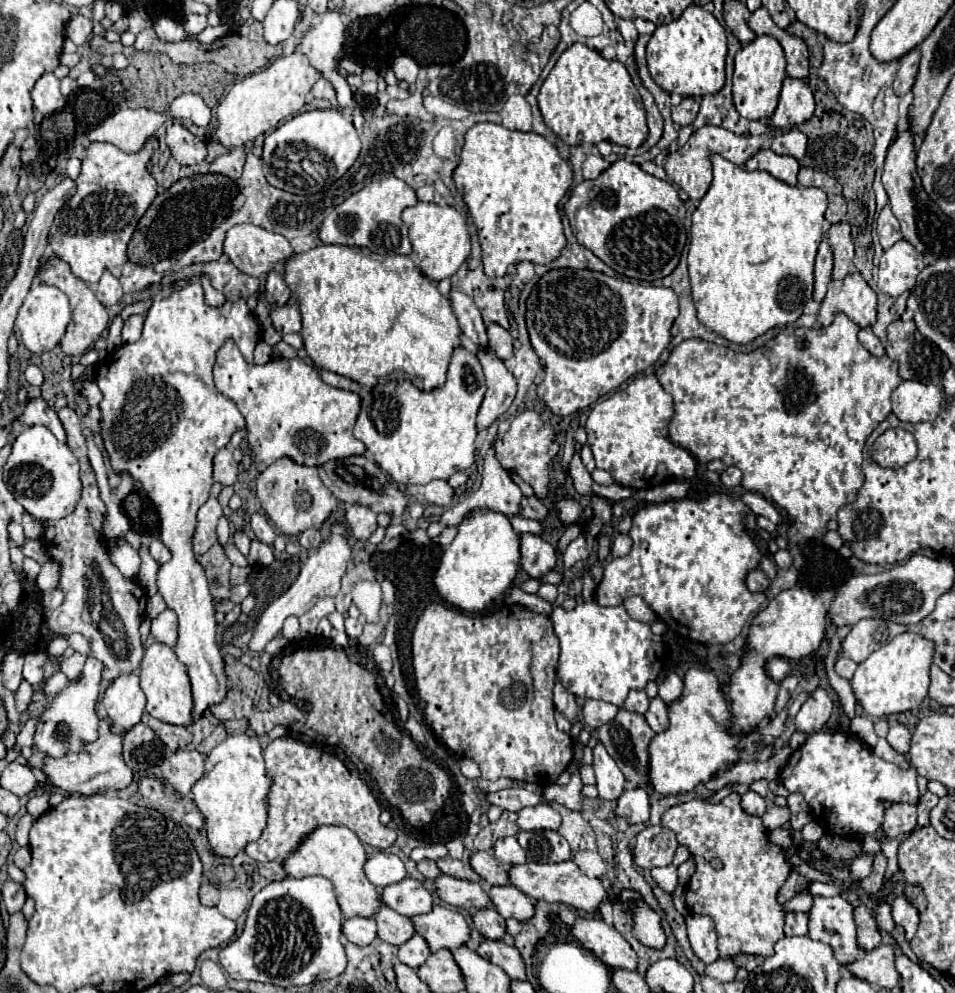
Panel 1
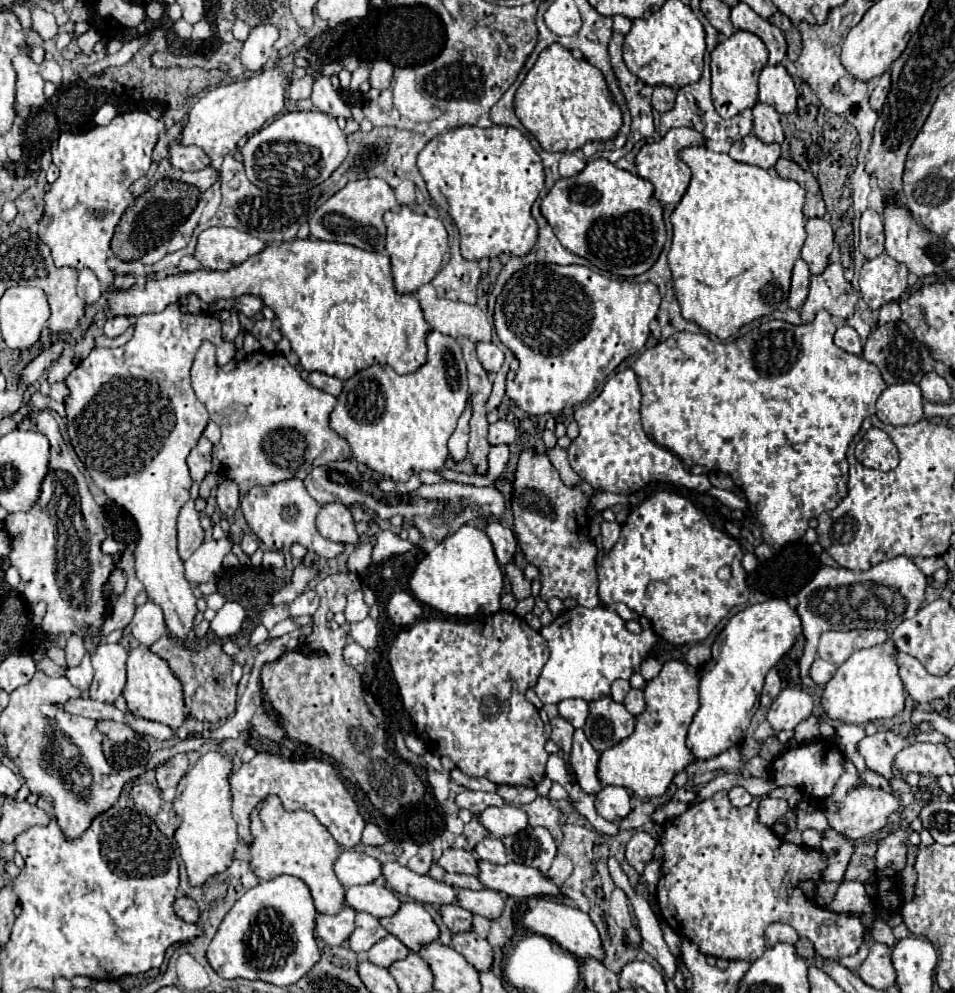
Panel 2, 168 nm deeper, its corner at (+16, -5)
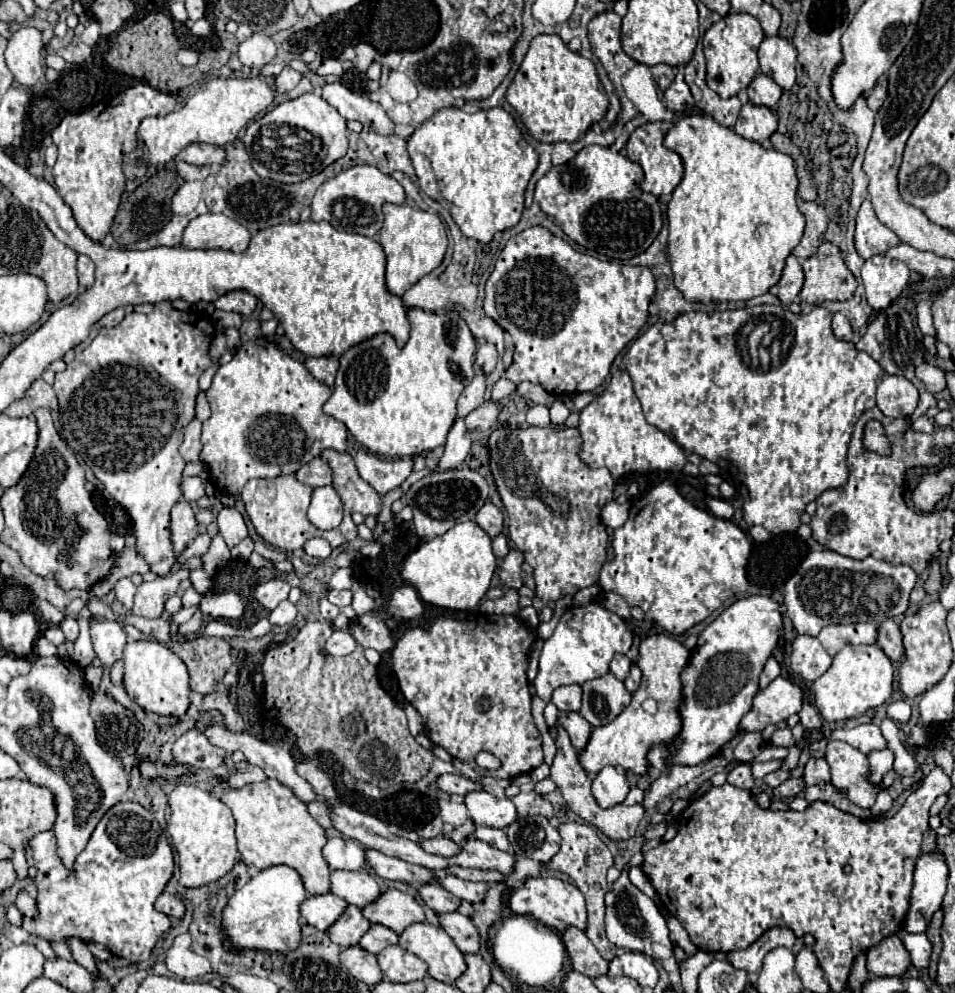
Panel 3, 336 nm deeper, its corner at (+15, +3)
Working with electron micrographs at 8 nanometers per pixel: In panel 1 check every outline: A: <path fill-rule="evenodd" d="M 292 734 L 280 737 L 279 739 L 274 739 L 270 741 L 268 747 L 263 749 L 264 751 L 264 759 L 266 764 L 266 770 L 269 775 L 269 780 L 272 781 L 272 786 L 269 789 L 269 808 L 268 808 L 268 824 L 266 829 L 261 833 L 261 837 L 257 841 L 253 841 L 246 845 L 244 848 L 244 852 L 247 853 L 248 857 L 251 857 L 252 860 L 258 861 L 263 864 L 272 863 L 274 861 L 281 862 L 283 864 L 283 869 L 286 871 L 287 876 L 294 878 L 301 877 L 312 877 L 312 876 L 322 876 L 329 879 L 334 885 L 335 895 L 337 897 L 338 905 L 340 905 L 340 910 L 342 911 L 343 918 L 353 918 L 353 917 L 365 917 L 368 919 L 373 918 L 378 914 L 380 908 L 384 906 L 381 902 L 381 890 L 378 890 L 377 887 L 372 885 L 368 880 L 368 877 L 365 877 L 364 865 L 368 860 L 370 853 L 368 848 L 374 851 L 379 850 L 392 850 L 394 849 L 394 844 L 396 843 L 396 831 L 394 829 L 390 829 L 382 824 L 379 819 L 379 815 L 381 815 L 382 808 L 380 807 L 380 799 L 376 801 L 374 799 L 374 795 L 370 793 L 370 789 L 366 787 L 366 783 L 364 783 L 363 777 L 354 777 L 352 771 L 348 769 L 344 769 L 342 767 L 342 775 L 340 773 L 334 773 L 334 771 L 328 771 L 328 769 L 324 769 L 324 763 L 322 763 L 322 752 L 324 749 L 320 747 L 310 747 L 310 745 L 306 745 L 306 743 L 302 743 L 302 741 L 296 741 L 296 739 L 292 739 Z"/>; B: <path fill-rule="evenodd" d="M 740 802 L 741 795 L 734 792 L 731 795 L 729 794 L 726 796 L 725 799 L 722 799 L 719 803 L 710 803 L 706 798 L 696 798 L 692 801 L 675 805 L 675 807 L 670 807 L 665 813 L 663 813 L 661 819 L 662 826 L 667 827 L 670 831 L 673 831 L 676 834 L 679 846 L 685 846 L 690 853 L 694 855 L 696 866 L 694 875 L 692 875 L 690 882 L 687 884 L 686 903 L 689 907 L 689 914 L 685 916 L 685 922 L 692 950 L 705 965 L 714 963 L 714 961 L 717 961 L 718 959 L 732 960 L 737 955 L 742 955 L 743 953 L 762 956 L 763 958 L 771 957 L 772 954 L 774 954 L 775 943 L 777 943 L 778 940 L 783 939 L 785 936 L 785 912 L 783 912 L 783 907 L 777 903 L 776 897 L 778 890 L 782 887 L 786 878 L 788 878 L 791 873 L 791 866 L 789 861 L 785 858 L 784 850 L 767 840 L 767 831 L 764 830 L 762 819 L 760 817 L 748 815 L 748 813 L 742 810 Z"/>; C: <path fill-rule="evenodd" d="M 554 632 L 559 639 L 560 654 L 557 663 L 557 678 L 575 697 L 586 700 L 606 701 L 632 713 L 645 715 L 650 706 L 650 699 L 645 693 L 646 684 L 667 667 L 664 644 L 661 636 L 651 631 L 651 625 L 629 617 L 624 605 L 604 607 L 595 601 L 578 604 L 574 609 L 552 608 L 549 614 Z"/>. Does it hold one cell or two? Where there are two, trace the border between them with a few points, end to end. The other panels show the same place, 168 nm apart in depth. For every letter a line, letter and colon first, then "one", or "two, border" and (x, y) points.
A: two, border (368, 847), (347, 826), (320, 825), (313, 829), (290, 856), (281, 862)
B: two, border (689, 912), (706, 914), (713, 921), (719, 958)
C: two, border (643, 691), (639, 689), (630, 691), (625, 696), (620, 705), (621, 707)

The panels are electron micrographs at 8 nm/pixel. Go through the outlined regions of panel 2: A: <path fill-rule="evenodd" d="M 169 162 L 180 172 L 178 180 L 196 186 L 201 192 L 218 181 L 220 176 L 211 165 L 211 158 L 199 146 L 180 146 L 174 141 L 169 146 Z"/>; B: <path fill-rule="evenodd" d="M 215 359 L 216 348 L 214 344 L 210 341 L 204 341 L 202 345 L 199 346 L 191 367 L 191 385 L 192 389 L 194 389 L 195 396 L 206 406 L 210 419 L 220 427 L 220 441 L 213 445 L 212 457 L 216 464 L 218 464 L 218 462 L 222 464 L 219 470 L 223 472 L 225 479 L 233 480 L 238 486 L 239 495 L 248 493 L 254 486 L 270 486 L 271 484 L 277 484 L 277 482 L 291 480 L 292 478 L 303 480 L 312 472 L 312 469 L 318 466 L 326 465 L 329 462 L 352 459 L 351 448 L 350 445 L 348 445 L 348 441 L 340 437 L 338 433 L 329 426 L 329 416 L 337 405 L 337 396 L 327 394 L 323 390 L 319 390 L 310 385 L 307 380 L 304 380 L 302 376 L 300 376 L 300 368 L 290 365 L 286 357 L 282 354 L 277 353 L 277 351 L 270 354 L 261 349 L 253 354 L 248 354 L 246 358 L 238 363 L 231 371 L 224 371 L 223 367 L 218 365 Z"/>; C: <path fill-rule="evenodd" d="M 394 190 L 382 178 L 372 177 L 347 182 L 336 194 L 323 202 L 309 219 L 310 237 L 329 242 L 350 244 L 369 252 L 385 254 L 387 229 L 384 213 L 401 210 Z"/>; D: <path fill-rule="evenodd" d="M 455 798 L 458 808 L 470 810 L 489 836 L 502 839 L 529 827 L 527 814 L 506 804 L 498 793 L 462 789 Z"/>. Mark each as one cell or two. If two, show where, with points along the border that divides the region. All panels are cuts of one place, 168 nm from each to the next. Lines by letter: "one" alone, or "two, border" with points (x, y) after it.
A: two, border (210, 165), (195, 171), (183, 170), (180, 172)
B: one
C: one
D: two, border (506, 804), (500, 806), (489, 805), (475, 815)

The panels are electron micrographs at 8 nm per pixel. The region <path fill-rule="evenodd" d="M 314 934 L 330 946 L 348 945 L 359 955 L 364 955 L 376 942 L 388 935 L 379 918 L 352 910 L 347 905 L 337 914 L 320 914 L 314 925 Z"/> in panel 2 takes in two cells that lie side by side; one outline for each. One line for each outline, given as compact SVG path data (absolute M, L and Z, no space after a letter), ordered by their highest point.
M343 905L337 914L320 914L314 925L314 934L325 944L330 946L345 945L348 937L351 937L352 930L355 930L356 911Z
M358 912L355 916L355 930L345 945L359 955L364 955L376 942L387 936L388 932L382 928L379 918L371 914Z

